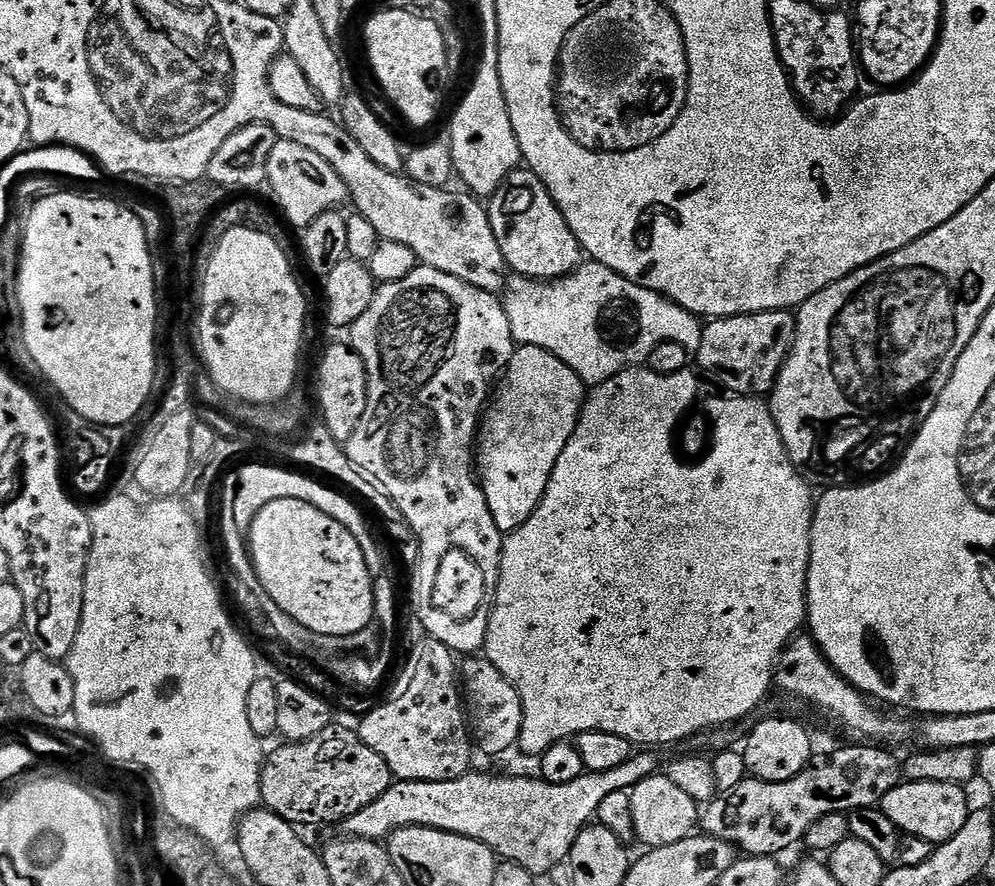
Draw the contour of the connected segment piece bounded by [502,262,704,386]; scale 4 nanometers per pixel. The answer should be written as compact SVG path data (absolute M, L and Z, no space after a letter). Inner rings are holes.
M581 262L569 276L559 276L556 280L530 280L527 276L513 275L507 281L502 293L502 303L508 315L513 341L517 345L538 346L542 350L554 354L554 358L566 362L566 366L570 366L570 370L574 370L574 374L578 374L585 385L588 386L606 382L610 378L617 376L619 372L625 372L630 366L643 365L650 358L654 346L658 346L662 342L678 342L678 346L685 348L689 354L694 354L702 342L702 334L704 333L701 317L695 316L693 312L686 310L682 306L678 306L673 300L668 299L667 296L662 295L660 292L638 286L634 282L622 278L614 270L595 262Z

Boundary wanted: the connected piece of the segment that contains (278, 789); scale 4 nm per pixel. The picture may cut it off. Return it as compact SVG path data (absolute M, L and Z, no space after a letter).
M329 726L326 730L322 730L318 734L314 734L314 738L309 740L298 740L295 742L281 743L281 748L276 748L267 753L264 758L264 765L260 771L260 798L265 809L280 815L286 822L301 826L301 824L336 824L339 825L346 818L350 818L354 814L358 814L358 810L362 810L362 806L370 806L370 802L374 802L374 798L378 798L382 794L386 794L388 787L394 783L394 777L390 766L386 766L386 762L378 754L374 754L374 750L370 750L370 746L366 746L366 742L362 742L359 735L355 731L352 732L348 728L336 728L337 726Z

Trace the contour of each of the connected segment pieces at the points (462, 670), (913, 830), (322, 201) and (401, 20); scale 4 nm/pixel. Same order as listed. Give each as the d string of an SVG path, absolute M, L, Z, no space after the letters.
M468 658L459 665L458 676L462 681L462 692L466 697L466 708L470 713L470 732L474 737L474 744L488 756L500 756L511 748L517 747L520 731L522 730L522 698L518 698L518 690L506 682L506 678L486 658Z
M901 782L880 799L878 808L903 835L917 836L939 846L954 838L966 822L970 805L964 792L967 791L961 785L946 782Z
M280 140L278 147L270 154L266 184L269 189L272 187L272 192L280 203L279 211L283 219L296 230L310 226L314 218L339 209L340 203L349 199L346 182L334 174L334 166L330 166L330 162L318 158L314 150L306 150L298 146L298 142L289 140Z
M391 6L385 12L376 12L368 20L364 28L364 40L368 43L368 60L372 63L372 72L384 92L396 103L396 108L416 128L424 128L436 116L436 107L440 104L440 95L444 92L444 76L449 75L446 62L446 46L442 42L442 34L434 22L425 16L410 14L406 10L398 10Z

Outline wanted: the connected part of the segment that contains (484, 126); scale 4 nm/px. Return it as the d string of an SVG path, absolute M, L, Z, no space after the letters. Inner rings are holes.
M494 26L484 32L484 57L480 69L468 88L468 93L460 100L456 113L452 116L452 140L450 139L455 175L469 193L480 198L495 194L498 186L517 168L522 157L514 126L510 122L510 110L502 90L500 77L500 35Z

